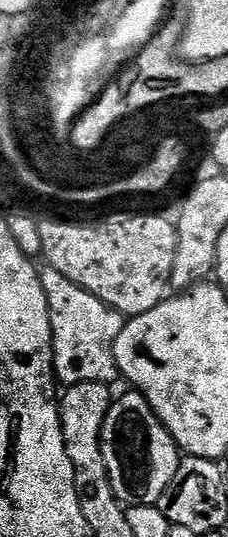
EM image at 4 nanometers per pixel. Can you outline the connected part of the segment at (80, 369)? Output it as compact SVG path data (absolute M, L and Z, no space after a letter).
M44 266L39 271L39 280L41 289L45 289L51 318L56 380L67 387L78 383L114 384L114 379L120 378L115 346L117 337L121 337L125 316L117 309L105 305L105 301L93 297L93 293L81 289L81 285L73 285L73 281L57 273L57 269Z

